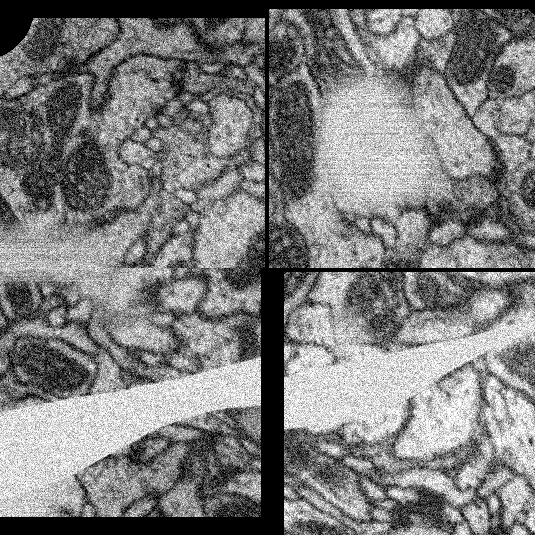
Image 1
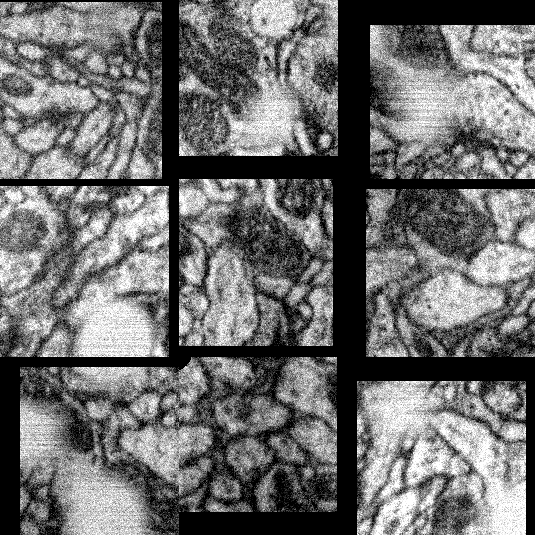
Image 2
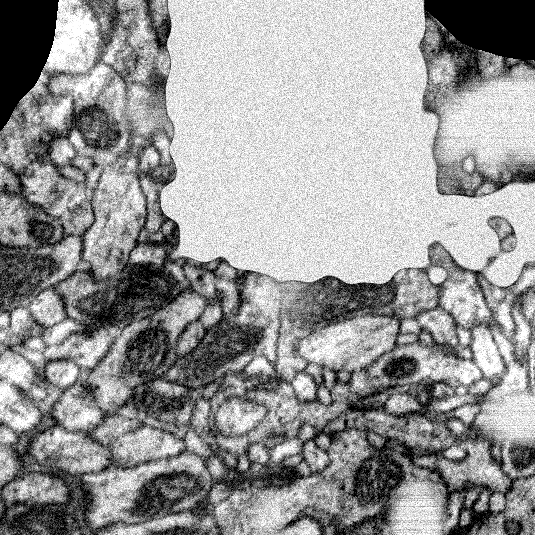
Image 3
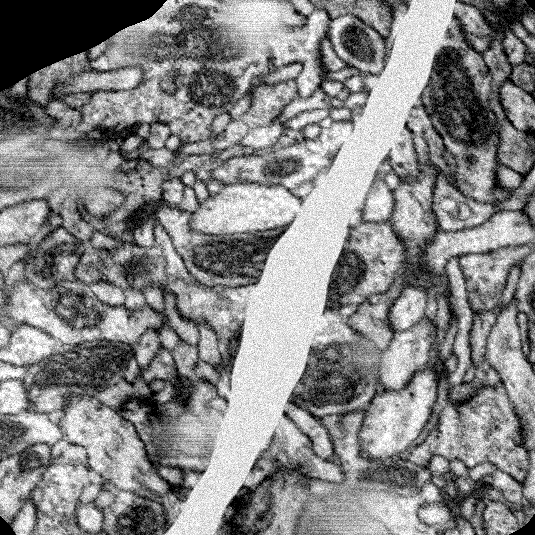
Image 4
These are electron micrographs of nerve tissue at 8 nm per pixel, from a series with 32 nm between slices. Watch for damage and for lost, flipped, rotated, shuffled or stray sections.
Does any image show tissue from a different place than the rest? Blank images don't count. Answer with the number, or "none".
none

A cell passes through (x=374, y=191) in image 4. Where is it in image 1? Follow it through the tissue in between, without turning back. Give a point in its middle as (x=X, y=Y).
(x=181, y=297)

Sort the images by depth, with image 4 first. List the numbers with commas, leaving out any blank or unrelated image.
4, 3, 2, 1

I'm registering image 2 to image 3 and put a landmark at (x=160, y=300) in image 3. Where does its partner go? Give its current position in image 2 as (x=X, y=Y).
(x=295, y=245)

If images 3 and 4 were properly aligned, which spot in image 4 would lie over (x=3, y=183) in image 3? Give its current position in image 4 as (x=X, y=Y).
(x=18, y=522)

